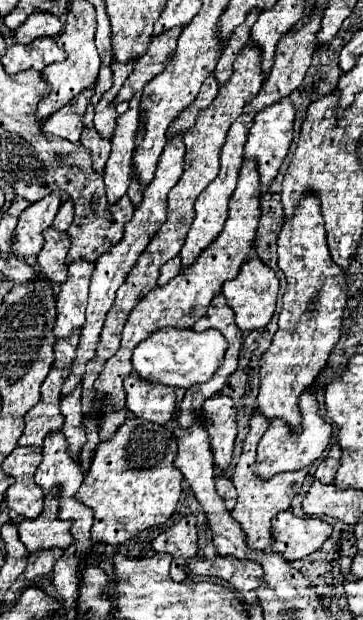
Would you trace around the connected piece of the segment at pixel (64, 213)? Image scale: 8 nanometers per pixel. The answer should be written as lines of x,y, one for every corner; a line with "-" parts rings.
64,198
56,218
54,218
54,224
52,228
56,230
66,230
70,224
72,224
72,218
74,218
74,208
72,208
72,200
70,198

